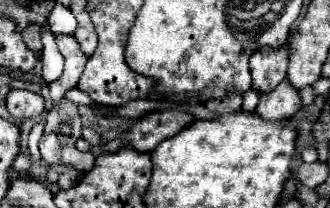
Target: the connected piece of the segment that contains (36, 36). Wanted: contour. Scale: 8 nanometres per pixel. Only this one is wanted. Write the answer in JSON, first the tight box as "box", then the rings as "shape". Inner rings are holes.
{"box":[24,25,42,55],"shape":[[[30,25],[30,27],[24,31],[24,41],[26,41],[26,45],[28,45],[36,55],[40,55],[40,51],[42,51],[42,41],[40,41],[40,27],[38,27],[38,25]]]}

